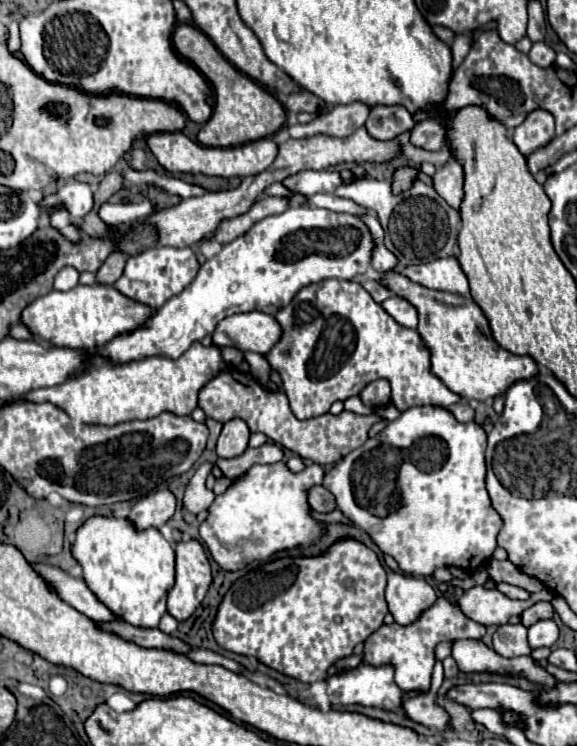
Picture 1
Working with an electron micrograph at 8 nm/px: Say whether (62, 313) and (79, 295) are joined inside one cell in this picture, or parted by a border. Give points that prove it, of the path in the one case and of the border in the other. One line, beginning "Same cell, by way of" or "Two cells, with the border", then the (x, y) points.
Same cell, by way of (73, 302)

